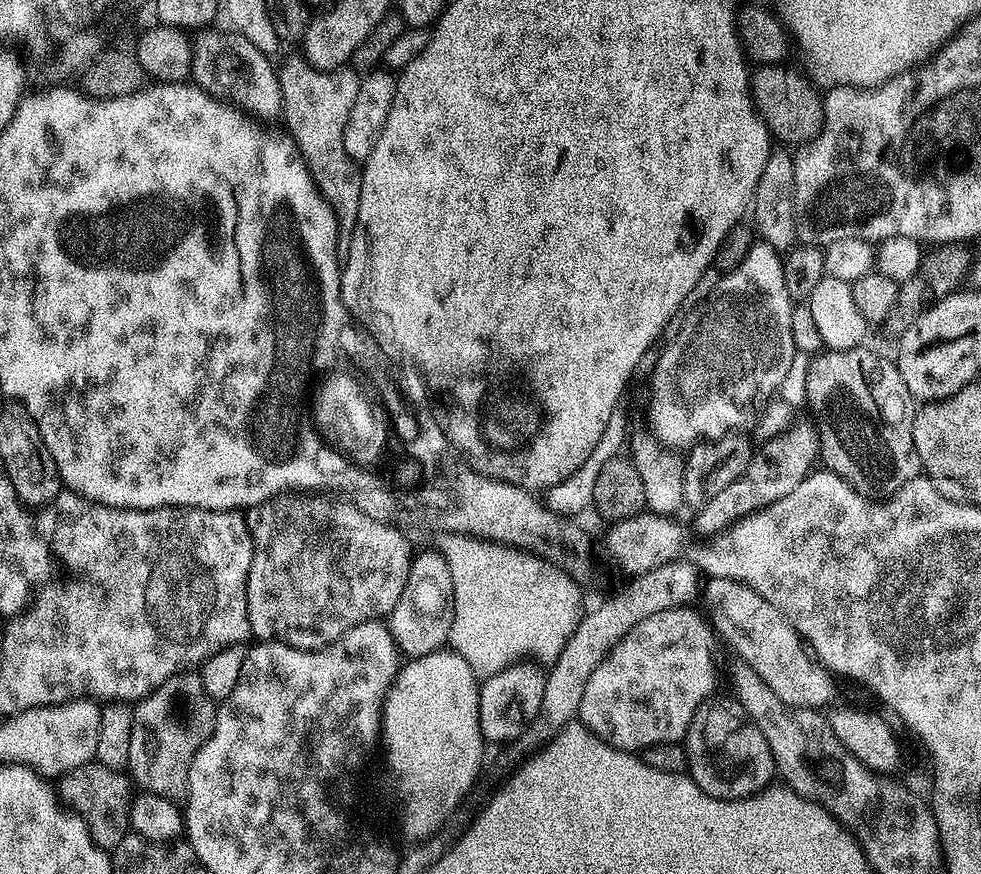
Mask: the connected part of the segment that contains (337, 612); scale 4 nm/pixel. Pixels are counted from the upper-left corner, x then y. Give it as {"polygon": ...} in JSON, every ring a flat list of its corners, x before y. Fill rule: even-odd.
{"polygon":[[289,490,247,509,246,519,248,521,248,533,252,539,252,557,250,558,246,602,248,603,250,630,257,641,278,640,286,646,315,652,317,648,324,648,338,638,342,638,342,634,354,630,354,626,358,626,362,622,391,616,394,606,398,606,398,598,402,598,402,586,406,586,406,578,410,574,414,555,414,548,408,545,407,538,402,534,404,532,399,527,368,517,362,509,356,507,355,503,348,501,347,504,344,500,331,500,328,496,331,495,305,494,300,490]]}

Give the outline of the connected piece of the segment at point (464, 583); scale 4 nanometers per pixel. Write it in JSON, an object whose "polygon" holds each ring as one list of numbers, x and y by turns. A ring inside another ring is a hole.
{"polygon":[[445,532,437,535,435,540,435,551,446,558,450,578,454,578,454,622,450,648,466,658,476,677,487,678,521,662,535,662,540,666,555,664,566,642,570,642,570,634,574,634,582,615,581,585,565,574,564,569,521,548,511,548,507,544,462,532]]}

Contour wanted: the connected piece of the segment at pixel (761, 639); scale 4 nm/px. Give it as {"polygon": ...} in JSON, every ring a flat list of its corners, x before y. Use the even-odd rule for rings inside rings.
{"polygon":[[710,578,703,587,707,617,713,631,738,652,782,702,798,709,823,709,836,694,837,679,818,663,784,615,757,591,733,579]]}

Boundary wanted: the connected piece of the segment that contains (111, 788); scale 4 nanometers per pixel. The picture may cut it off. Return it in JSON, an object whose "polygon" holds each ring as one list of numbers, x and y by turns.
{"polygon":[[98,763,83,764,65,772,58,780,58,796,75,815,80,816,97,848,111,850,130,832,130,780,124,772,115,772]]}

